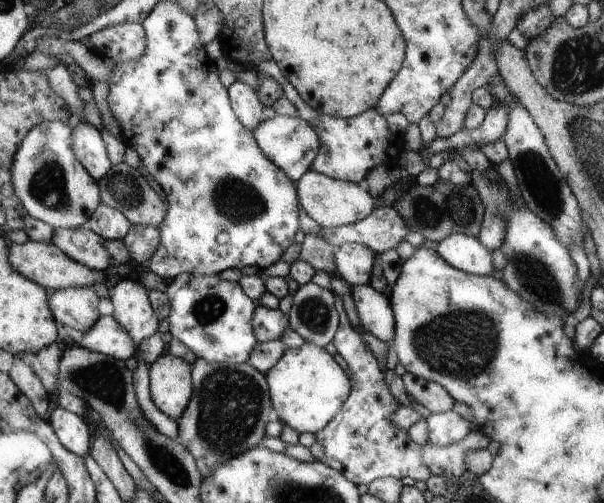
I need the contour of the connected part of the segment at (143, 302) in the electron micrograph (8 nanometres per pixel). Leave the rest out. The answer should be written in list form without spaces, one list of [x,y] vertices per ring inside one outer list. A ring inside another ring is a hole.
[[[125,279],[117,283],[111,290],[110,300],[108,302],[110,313],[121,323],[125,330],[129,331],[133,340],[136,342],[137,353],[138,346],[143,340],[149,336],[153,336],[158,331],[160,318],[157,316],[155,310],[153,310],[150,298],[149,290],[144,283],[135,279]]]

